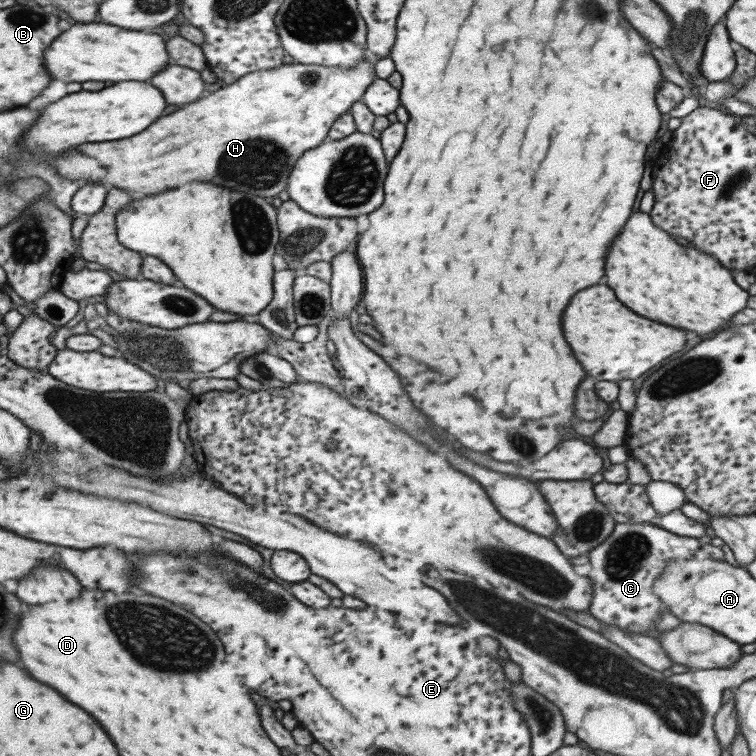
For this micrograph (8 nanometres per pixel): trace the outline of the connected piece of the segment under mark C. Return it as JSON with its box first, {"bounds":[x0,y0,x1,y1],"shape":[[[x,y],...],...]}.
{"bounds":[585,522,725,635],"shape":[[[647,522],[617,523],[611,534],[595,548],[589,549],[589,552],[585,555],[588,557],[589,566],[591,566],[587,577],[591,579],[591,587],[593,587],[592,602],[588,606],[589,614],[592,614],[593,618],[602,624],[617,626],[619,630],[627,630],[627,632],[639,635],[647,634],[647,632],[654,630],[655,624],[661,618],[661,614],[669,612],[667,605],[651,589],[651,584],[661,576],[661,572],[667,566],[667,562],[677,558],[698,560],[705,560],[707,558],[707,560],[725,562],[725,556],[723,556],[721,547],[713,546],[710,543],[701,543],[698,541],[698,538],[673,534]]]}

